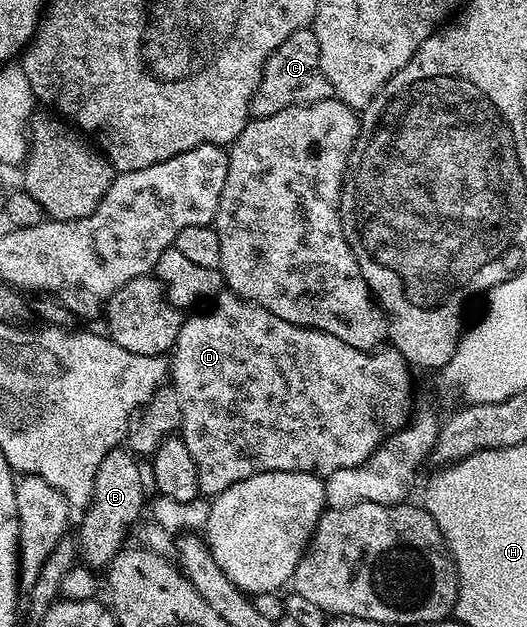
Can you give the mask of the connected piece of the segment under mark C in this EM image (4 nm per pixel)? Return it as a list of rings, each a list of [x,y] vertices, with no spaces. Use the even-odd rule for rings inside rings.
[[[302,27],[297,29],[297,33],[285,37],[285,41],[281,41],[281,45],[277,45],[277,49],[273,49],[265,61],[257,93],[253,93],[250,118],[273,117],[273,113],[281,113],[281,109],[309,105],[332,98],[332,95],[329,81],[321,69],[321,53],[314,30]]]

